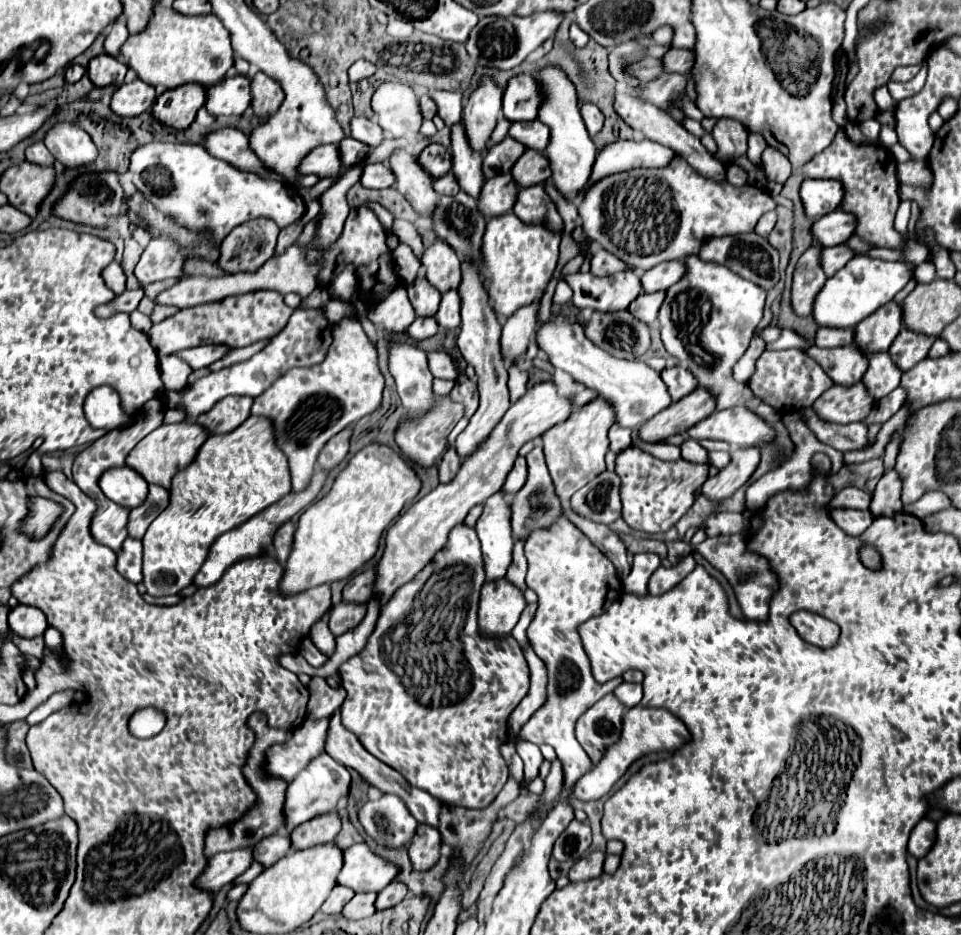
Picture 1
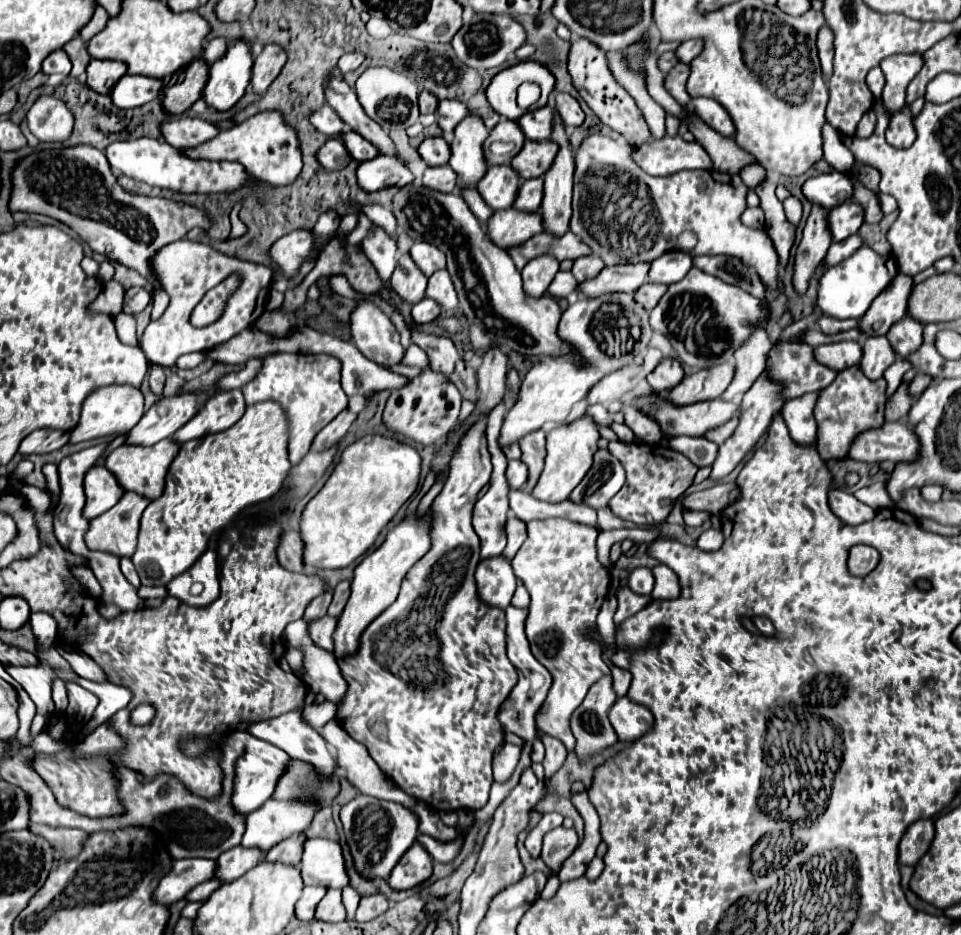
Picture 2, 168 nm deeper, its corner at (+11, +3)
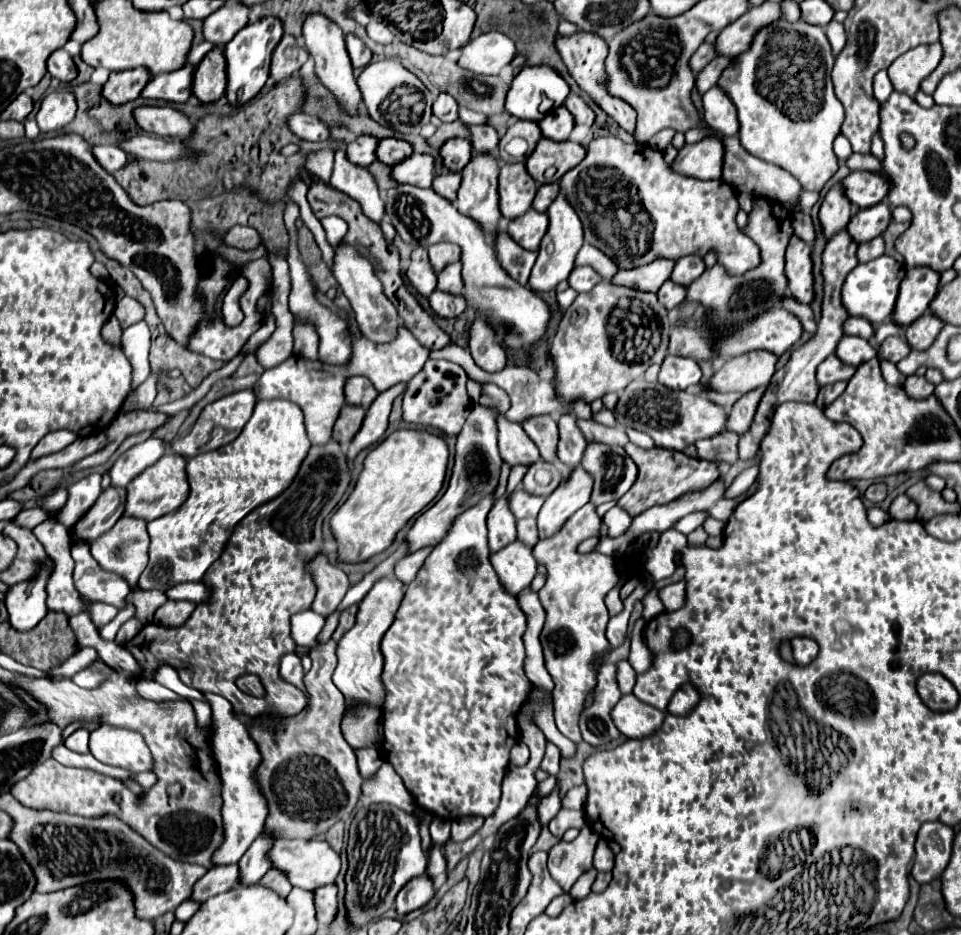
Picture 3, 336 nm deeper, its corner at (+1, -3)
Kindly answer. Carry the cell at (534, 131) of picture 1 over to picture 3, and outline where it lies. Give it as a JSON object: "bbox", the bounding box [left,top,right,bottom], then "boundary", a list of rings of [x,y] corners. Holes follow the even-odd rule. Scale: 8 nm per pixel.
{"bbox":[538,106,574,142],"boundary":[[[560,106],[550,110],[538,124],[540,124],[542,136],[560,142],[560,140],[568,140],[574,128],[574,116],[564,106]]]}

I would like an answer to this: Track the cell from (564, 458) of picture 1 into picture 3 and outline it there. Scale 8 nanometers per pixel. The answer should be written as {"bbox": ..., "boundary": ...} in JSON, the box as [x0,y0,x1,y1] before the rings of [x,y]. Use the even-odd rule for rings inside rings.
{"bbox":[538,466,592,540],"boundary":[[[582,466],[574,468],[568,482],[560,484],[560,488],[546,498],[538,514],[538,540],[550,538],[556,532],[560,532],[564,522],[576,510],[588,504],[590,492],[592,492],[592,478]]]}

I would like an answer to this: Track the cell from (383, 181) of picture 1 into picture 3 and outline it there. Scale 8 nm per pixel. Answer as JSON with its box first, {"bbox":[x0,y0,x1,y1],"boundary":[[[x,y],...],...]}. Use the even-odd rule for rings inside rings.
{"bbox":[392,154,434,188],"boundary":[[[412,154],[408,160],[392,168],[392,178],[400,184],[412,184],[420,188],[430,188],[434,178],[434,158],[428,154]]]}

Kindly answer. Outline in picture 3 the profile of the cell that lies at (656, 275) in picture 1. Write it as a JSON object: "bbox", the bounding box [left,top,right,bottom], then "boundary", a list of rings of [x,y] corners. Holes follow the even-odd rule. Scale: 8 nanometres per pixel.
{"bbox":[672,256,706,286],"boundary":[[[684,256],[676,262],[676,268],[672,272],[672,280],[676,284],[682,284],[682,286],[688,286],[692,284],[692,280],[696,280],[698,276],[702,276],[702,272],[706,270],[706,264],[700,256]]]}

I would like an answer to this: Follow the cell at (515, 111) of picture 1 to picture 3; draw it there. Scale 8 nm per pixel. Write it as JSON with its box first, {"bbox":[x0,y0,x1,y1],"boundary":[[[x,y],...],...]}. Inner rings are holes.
{"bbox":[506,66,570,120],"boundary":[[[526,66],[512,80],[506,96],[506,110],[522,120],[542,120],[538,112],[542,94],[554,100],[554,108],[562,106],[570,88],[552,66]]]}

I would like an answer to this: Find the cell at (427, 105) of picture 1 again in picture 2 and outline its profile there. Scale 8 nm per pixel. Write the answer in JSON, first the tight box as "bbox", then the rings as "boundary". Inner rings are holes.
{"bbox":[418,90,438,114],"boundary":[[[422,90],[418,96],[418,104],[420,104],[420,114],[430,114],[438,108],[438,98],[434,98],[434,94]]]}

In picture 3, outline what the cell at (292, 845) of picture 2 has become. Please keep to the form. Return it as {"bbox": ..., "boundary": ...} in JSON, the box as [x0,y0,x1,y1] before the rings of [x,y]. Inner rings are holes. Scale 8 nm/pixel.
{"bbox":[260,868,292,896],"boundary":[[[274,868],[268,870],[262,878],[260,878],[260,886],[264,888],[272,888],[278,896],[288,896],[288,892],[292,890],[292,884],[288,884],[288,878],[282,872],[276,872]]]}

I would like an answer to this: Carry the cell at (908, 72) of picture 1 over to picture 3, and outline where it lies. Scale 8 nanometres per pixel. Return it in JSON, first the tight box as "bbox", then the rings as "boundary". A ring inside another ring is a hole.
{"bbox":[888,42,942,96],"boundary":[[[940,42],[926,44],[926,46],[920,44],[918,48],[908,50],[888,68],[894,90],[914,96],[920,88],[920,82],[938,66],[940,60],[942,60]]]}

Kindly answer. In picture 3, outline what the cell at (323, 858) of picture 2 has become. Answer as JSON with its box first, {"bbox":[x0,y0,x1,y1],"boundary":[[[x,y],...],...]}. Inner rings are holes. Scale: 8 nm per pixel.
{"bbox":[268,840,340,890],"boundary":[[[276,840],[268,850],[268,860],[272,862],[272,868],[288,876],[292,886],[304,890],[318,888],[320,884],[334,884],[340,872],[340,856],[328,846],[328,842],[322,840]]]}

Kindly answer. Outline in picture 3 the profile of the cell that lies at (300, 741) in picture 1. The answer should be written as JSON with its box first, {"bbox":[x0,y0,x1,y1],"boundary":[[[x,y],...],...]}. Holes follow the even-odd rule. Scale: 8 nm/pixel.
{"bbox":[204,694,268,866],"boundary":[[[204,694],[204,700],[212,708],[212,734],[210,734],[210,744],[212,752],[216,756],[216,762],[220,766],[220,778],[222,778],[222,824],[224,824],[224,840],[212,854],[212,864],[214,866],[224,866],[224,864],[238,864],[240,856],[248,850],[248,844],[258,838],[262,832],[264,820],[268,816],[268,806],[266,800],[260,796],[260,788],[254,780],[254,770],[260,764],[260,752],[250,740],[244,724],[240,718],[234,714],[232,706],[228,704],[226,698],[218,694]]]}

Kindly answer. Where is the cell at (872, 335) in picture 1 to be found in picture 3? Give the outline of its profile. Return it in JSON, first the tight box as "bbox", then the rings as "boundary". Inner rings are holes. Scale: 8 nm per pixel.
{"bbox":[894,266,940,324],"boundary":[[[916,266],[906,272],[906,278],[900,284],[900,296],[896,300],[896,312],[894,320],[898,324],[912,324],[916,318],[920,318],[928,304],[934,300],[938,292],[940,274],[926,266]]]}

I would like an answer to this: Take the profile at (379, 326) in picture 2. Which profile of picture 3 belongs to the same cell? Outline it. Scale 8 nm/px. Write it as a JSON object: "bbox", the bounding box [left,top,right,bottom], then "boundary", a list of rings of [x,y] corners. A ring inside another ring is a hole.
{"bbox":[332,242,398,344],"boundary":[[[338,242],[334,246],[332,276],[340,284],[344,296],[350,300],[350,306],[352,306],[352,310],[356,314],[356,322],[358,322],[362,334],[368,340],[374,340],[378,344],[392,340],[392,336],[396,336],[396,328],[398,328],[398,312],[396,312],[394,304],[384,296],[382,284],[376,278],[372,264],[354,246]]]}

